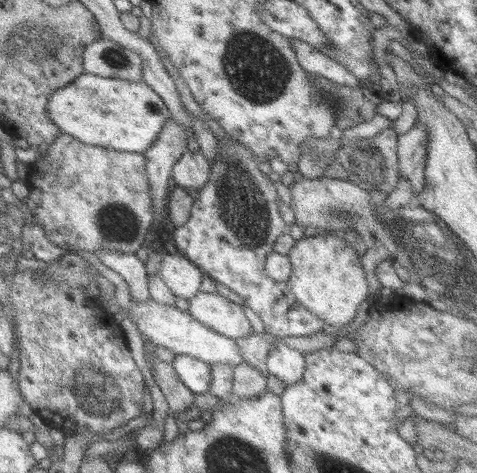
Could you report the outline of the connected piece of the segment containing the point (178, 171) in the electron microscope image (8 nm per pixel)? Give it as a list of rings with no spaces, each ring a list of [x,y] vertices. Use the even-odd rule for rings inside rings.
[[[187,149],[184,157],[173,163],[170,175],[177,187],[197,191],[207,184],[209,171],[209,163],[200,151],[192,152]]]

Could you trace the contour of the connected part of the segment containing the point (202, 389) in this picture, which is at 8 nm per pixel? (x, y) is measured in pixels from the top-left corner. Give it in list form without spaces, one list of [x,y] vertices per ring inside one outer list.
[[[175,355],[170,365],[177,379],[194,396],[208,392],[211,380],[209,365],[181,355]]]

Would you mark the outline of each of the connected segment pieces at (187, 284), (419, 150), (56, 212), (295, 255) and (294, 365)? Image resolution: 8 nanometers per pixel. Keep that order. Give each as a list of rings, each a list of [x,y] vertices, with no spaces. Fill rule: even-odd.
[[[169,250],[162,254],[158,272],[173,297],[189,301],[199,292],[202,273],[176,251]]]
[[[417,123],[404,134],[396,135],[396,155],[401,179],[405,179],[414,195],[422,189],[426,163],[428,134]]]
[[[59,134],[43,154],[28,164],[29,195],[22,202],[35,214],[51,244],[68,253],[111,250],[135,254],[149,242],[153,211],[142,153],[91,146]]]
[[[323,232],[316,237],[305,237],[294,242],[286,258],[290,263],[290,274],[284,283],[295,300],[305,310],[317,317],[323,328],[328,331],[338,331],[338,328],[350,325],[355,318],[357,307],[366,301],[368,296],[367,282],[360,265],[360,257],[353,248],[346,245],[342,236],[325,235]]]
[[[272,342],[265,366],[270,376],[276,377],[285,387],[301,379],[304,371],[304,353],[291,349],[282,342]]]

